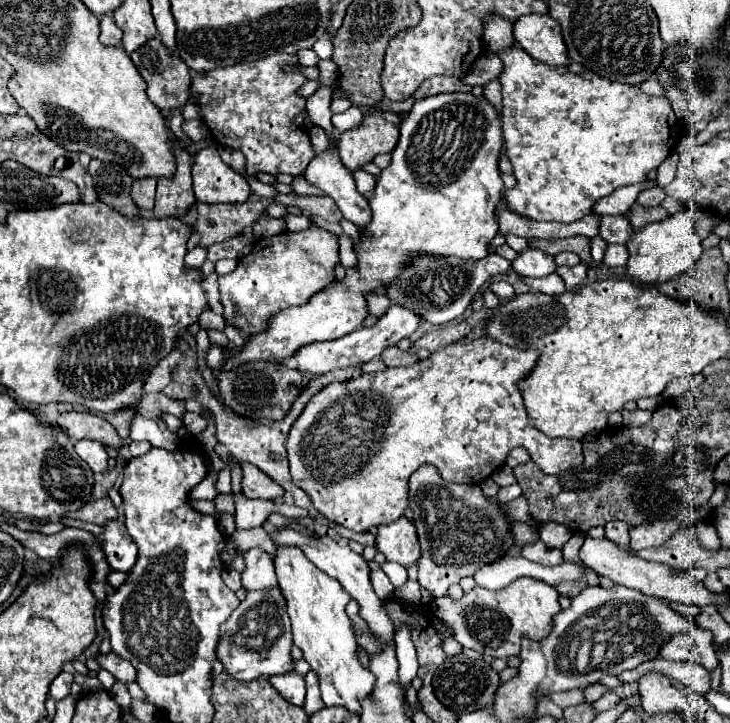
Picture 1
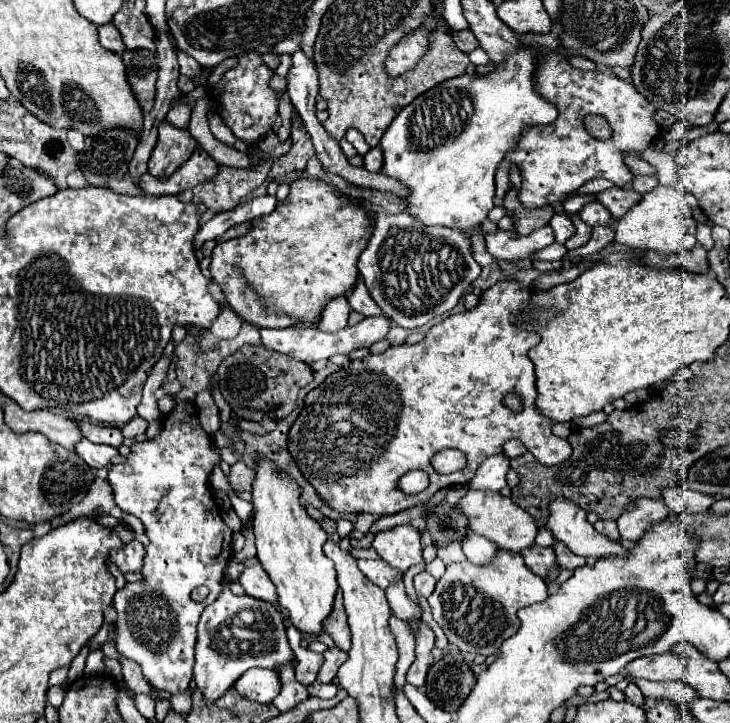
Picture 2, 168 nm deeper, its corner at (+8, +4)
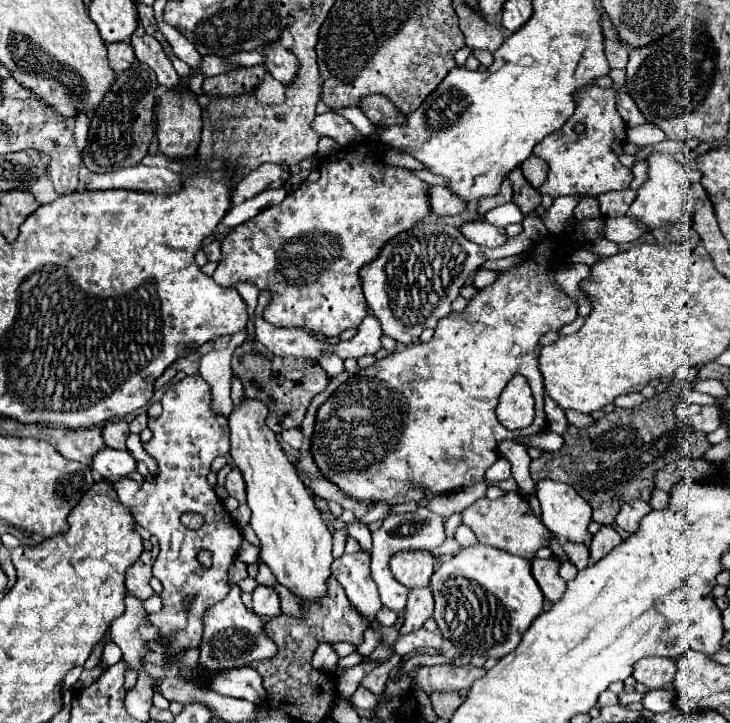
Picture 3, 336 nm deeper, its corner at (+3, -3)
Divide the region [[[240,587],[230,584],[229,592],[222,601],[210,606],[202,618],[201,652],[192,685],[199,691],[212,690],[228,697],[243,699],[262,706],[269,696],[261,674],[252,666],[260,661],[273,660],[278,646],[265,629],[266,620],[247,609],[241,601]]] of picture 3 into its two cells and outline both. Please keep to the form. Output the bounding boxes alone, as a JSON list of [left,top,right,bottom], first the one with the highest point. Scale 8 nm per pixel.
[[192,584,277,691],[208,666,269,706]]

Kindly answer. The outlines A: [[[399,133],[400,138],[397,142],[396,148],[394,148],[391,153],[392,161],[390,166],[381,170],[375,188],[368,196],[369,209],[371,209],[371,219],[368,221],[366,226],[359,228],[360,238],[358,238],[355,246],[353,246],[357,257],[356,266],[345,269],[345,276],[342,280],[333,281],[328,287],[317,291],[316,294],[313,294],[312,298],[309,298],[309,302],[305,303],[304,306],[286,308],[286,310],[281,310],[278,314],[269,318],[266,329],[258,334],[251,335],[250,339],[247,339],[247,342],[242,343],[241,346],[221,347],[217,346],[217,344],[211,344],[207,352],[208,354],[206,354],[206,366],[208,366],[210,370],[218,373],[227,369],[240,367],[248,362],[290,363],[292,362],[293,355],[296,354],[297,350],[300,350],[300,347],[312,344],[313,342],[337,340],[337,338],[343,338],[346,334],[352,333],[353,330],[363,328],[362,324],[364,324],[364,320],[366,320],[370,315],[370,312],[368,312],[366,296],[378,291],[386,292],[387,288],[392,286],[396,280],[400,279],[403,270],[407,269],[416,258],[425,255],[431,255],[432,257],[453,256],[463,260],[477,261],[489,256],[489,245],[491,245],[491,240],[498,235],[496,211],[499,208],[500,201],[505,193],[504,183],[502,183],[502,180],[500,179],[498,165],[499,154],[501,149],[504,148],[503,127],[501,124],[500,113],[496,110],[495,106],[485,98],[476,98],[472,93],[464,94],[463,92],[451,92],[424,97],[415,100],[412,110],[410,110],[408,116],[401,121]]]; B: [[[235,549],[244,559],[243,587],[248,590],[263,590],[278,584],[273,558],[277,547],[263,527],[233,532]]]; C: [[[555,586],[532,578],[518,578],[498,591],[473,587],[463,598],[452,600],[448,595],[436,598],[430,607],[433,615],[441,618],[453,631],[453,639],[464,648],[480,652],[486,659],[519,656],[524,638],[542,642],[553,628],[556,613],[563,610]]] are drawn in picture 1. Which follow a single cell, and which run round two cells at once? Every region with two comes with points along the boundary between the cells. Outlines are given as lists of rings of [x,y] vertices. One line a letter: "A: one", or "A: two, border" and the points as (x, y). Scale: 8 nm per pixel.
A: one
B: two, border (241, 553), (247, 548), (257, 546), (261, 547), (272, 559)
C: one

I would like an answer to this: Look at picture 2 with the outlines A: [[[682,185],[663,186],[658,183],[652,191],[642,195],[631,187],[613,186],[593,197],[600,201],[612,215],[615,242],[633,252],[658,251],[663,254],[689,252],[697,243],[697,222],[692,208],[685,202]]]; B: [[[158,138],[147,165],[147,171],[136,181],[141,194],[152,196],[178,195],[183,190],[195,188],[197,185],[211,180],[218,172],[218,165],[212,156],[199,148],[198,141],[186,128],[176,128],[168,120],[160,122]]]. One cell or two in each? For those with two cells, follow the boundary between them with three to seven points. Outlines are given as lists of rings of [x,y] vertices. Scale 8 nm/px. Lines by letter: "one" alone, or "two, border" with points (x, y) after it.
A: two, border (641, 195), (636, 203), (614, 220)
B: two, border (198, 148), (167, 176), (160, 177), (146, 171)

